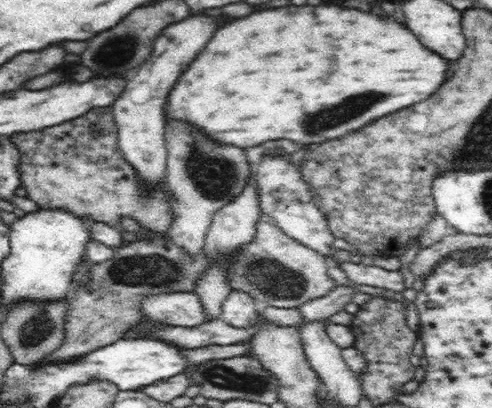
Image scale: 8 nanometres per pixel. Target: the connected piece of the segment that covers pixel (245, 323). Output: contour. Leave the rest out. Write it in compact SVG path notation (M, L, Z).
M231 291L224 300L218 319L235 328L247 328L256 323L257 316L254 300L250 295L242 291Z

